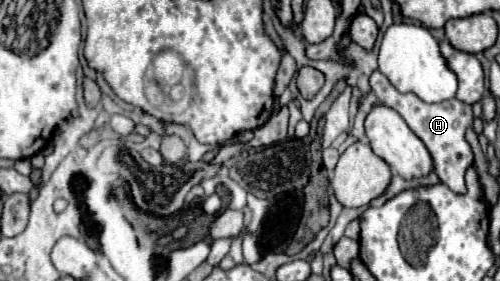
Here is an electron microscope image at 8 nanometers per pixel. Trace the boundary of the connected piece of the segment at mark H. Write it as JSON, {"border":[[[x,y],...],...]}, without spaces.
{"border":[[[375,70],[369,76],[369,84],[371,84],[371,92],[377,96],[377,102],[399,112],[401,118],[407,122],[407,126],[423,140],[423,144],[427,146],[427,150],[435,160],[435,174],[441,178],[441,182],[449,186],[455,194],[465,194],[467,192],[465,172],[467,168],[473,166],[473,150],[465,140],[465,130],[473,124],[471,106],[459,102],[457,98],[441,104],[427,104],[419,100],[415,94],[401,94],[389,84],[389,80],[379,70]]]}

